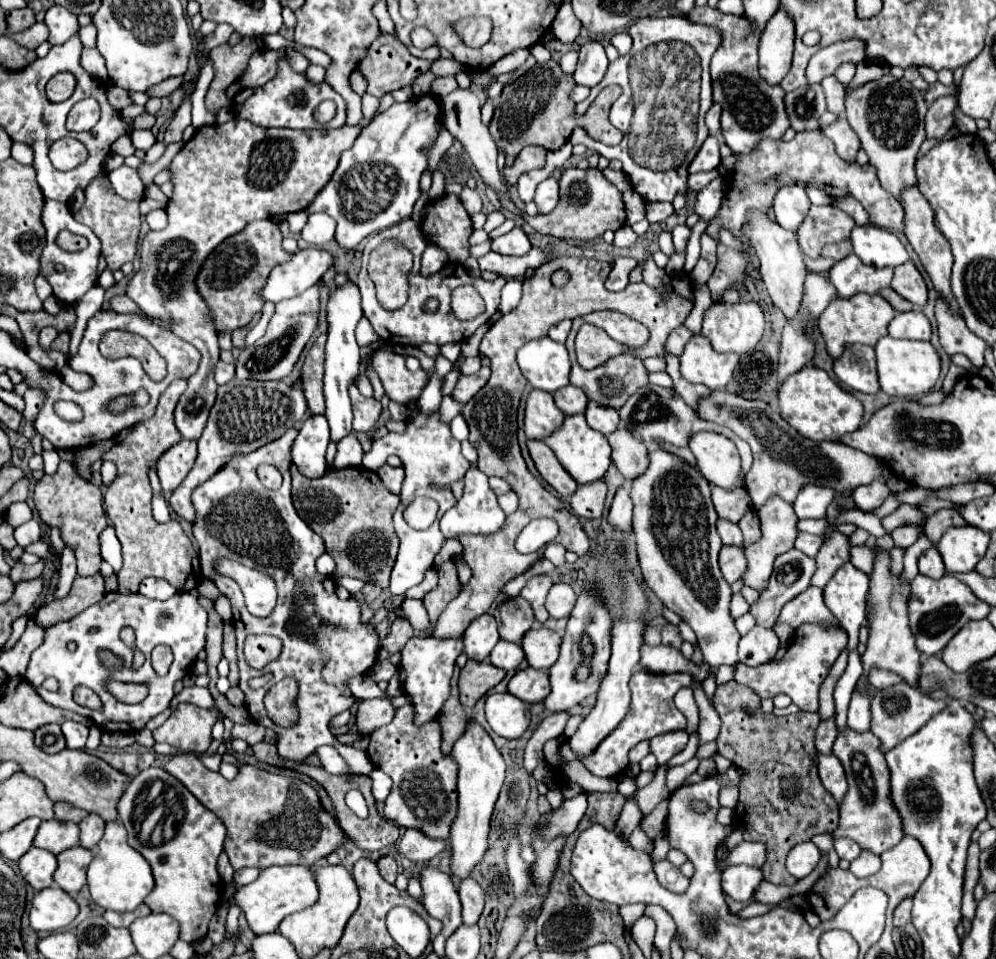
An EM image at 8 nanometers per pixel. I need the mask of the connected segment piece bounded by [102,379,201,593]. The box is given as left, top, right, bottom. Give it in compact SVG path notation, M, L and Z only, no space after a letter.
M187 379L173 381L161 395L157 413L151 419L135 425L123 443L116 443L109 451L103 453L104 460L113 461L117 465L117 477L107 487L103 501L107 517L111 519L117 539L123 545L123 567L117 573L121 593L137 593L139 583L149 575L167 579L181 593L195 589L201 581L199 555L195 553L191 539L183 533L181 525L177 521L169 521L167 525L155 523L151 515L151 485L147 475L151 465L155 465L157 459L169 447L183 439L181 433L177 433L177 427L173 425L173 409L185 389Z

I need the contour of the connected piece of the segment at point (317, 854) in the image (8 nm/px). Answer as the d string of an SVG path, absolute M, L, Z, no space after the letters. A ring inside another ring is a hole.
M195 755L171 757L171 759L167 759L165 769L173 777L177 777L209 811L213 811L223 821L223 825L227 827L225 851L229 855L233 869L243 869L243 867L267 869L271 865L313 867L313 863L317 859L323 859L333 849L337 849L341 841L345 841L345 835L339 829L337 821L321 807L317 791L311 785L305 785L299 779L275 775L275 773L269 773L269 771L253 767L253 765L243 765L239 769L239 775L233 781L227 781L219 773L209 771Z

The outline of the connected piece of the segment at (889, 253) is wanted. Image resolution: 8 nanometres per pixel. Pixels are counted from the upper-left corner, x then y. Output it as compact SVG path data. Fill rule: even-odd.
M875 225L855 227L851 233L851 243L855 255L873 267L897 267L911 259L895 233Z

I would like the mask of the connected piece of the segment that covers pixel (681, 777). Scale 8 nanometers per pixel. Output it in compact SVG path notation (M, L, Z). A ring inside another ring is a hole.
M693 757L682 765L670 768L666 774L666 785L669 791L673 792L682 786L686 778L697 771L699 764L700 760Z

